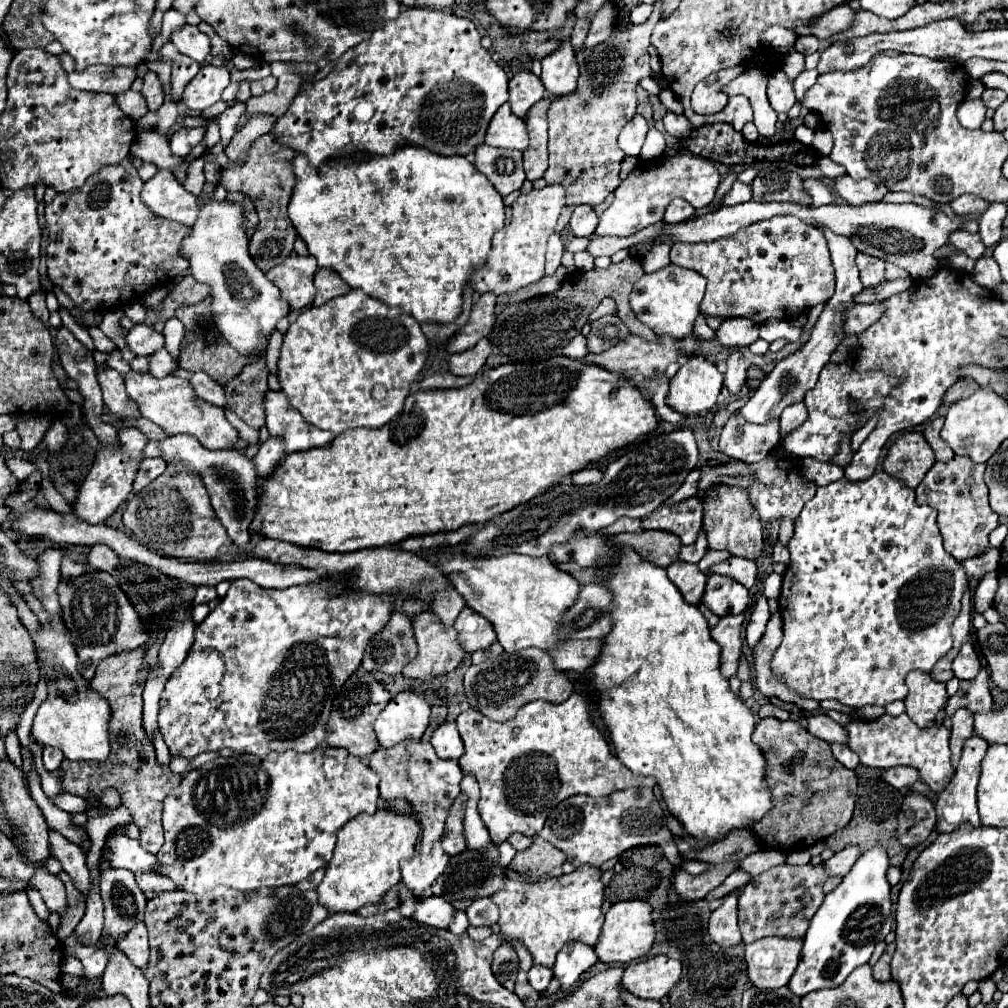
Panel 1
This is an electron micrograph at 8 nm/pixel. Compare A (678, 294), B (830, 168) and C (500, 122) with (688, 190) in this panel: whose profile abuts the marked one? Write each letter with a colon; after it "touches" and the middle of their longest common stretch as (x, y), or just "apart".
A: apart
B: apart
C: apart

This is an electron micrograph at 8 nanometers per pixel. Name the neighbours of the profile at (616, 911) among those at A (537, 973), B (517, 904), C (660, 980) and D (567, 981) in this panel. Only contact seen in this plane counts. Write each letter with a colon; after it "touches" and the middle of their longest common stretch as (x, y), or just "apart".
A: apart
B: touches (601, 931)
C: touches (636, 959)
D: touches (596, 954)

